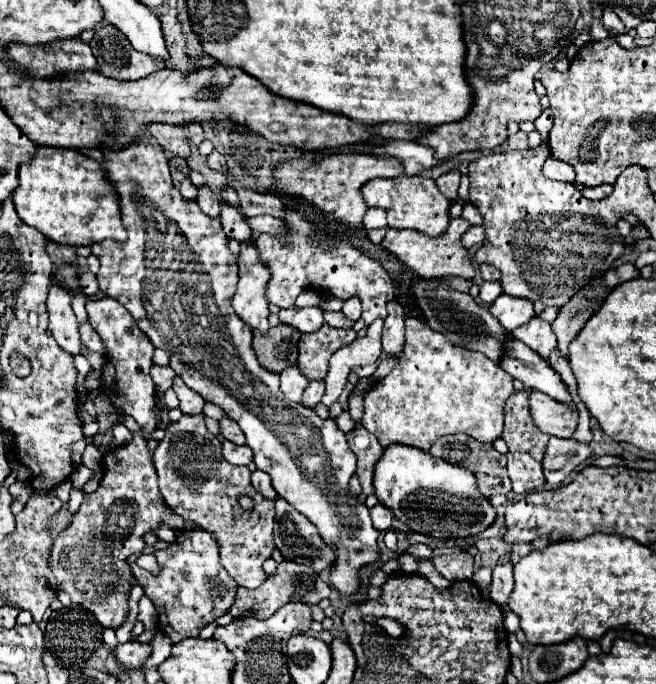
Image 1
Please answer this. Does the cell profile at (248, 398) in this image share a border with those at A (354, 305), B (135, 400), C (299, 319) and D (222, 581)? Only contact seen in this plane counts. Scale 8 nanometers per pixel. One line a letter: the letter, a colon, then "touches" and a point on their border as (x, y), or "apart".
A: apart
B: touches (133, 319)
C: apart
D: apart

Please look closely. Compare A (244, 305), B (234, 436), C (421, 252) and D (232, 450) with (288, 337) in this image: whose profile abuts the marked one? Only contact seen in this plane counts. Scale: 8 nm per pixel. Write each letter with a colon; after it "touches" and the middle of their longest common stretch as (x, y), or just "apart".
A: touches (261, 332)
B: apart
C: apart
D: apart

